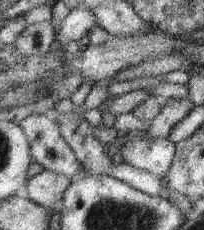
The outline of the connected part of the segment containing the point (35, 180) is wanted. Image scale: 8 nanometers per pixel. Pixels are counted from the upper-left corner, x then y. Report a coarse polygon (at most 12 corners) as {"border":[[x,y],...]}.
{"border":[[45,169],[29,177],[22,195],[57,208],[68,176]]}

